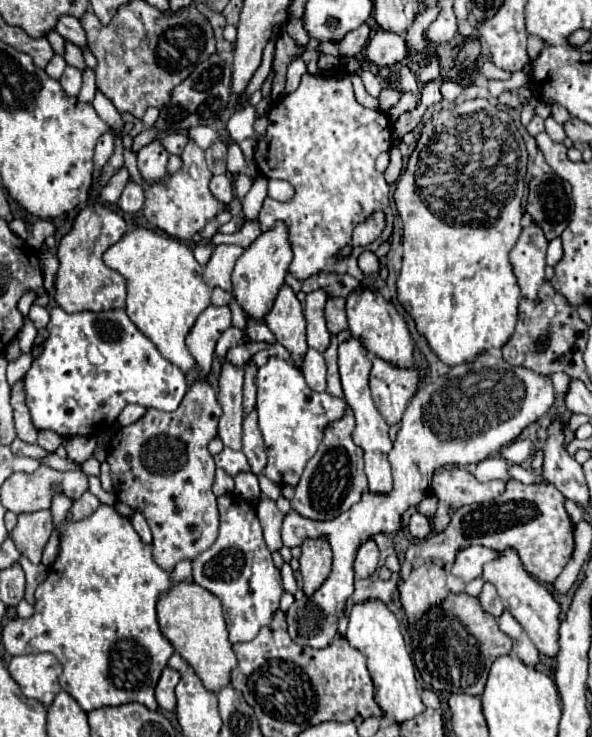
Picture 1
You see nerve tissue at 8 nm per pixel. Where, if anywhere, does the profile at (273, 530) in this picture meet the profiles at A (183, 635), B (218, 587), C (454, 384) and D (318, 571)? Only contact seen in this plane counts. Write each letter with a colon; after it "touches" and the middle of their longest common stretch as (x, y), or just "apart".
A: apart
B: touches (261, 529)
C: touches (280, 531)
D: apart

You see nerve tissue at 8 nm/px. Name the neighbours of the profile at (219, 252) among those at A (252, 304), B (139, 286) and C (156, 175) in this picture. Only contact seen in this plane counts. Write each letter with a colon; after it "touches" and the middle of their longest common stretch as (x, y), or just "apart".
A: touches (233, 269)
B: touches (205, 281)
C: apart

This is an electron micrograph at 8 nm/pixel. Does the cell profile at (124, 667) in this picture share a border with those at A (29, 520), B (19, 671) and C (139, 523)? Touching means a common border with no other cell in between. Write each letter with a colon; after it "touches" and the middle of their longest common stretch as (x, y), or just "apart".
A: touches (52, 519)
B: touches (54, 656)
C: touches (137, 532)

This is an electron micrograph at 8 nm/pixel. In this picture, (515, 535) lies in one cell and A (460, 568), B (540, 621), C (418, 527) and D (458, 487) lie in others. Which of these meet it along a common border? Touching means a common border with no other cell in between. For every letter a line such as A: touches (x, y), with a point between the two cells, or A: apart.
A: touches (473, 545)
B: touches (524, 567)
C: touches (426, 535)
D: touches (469, 504)

